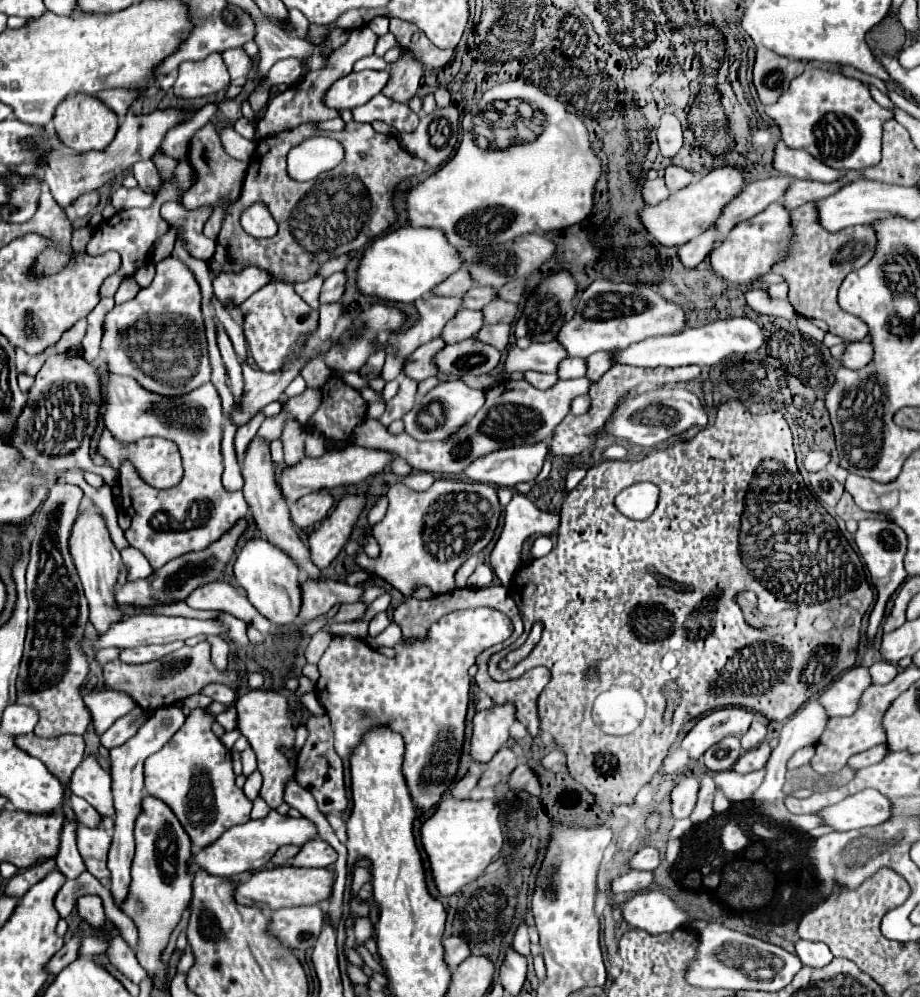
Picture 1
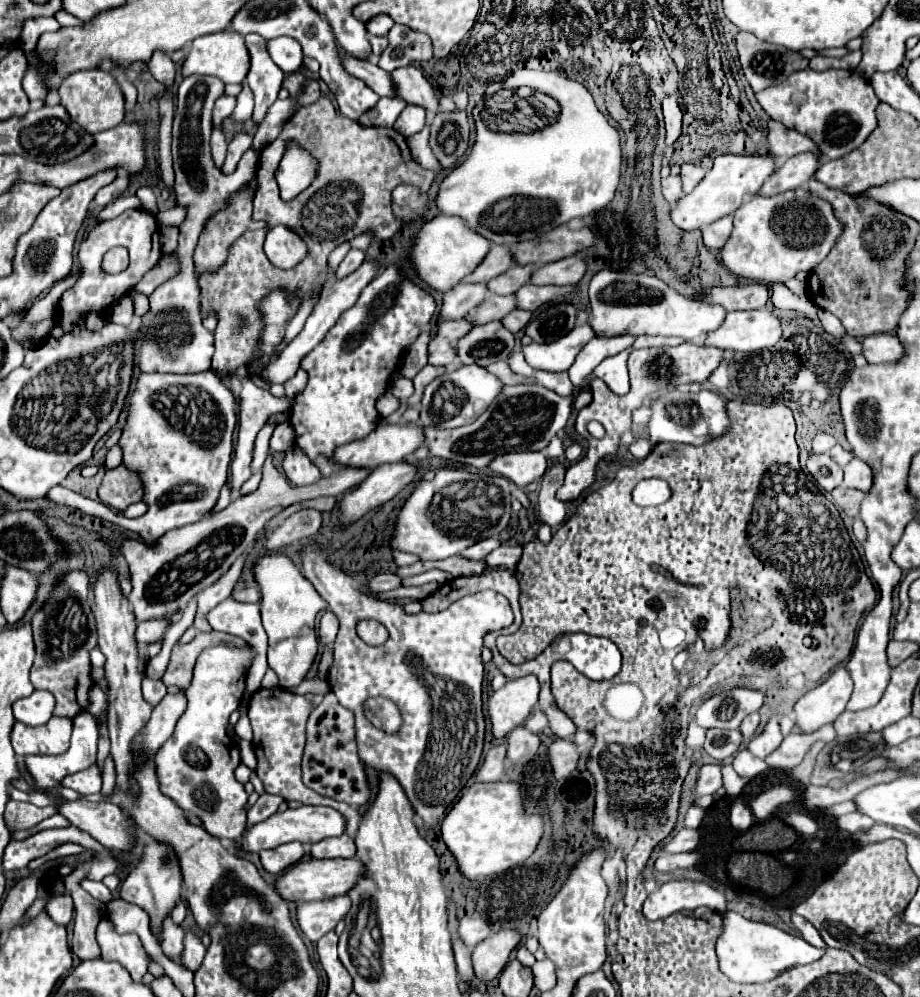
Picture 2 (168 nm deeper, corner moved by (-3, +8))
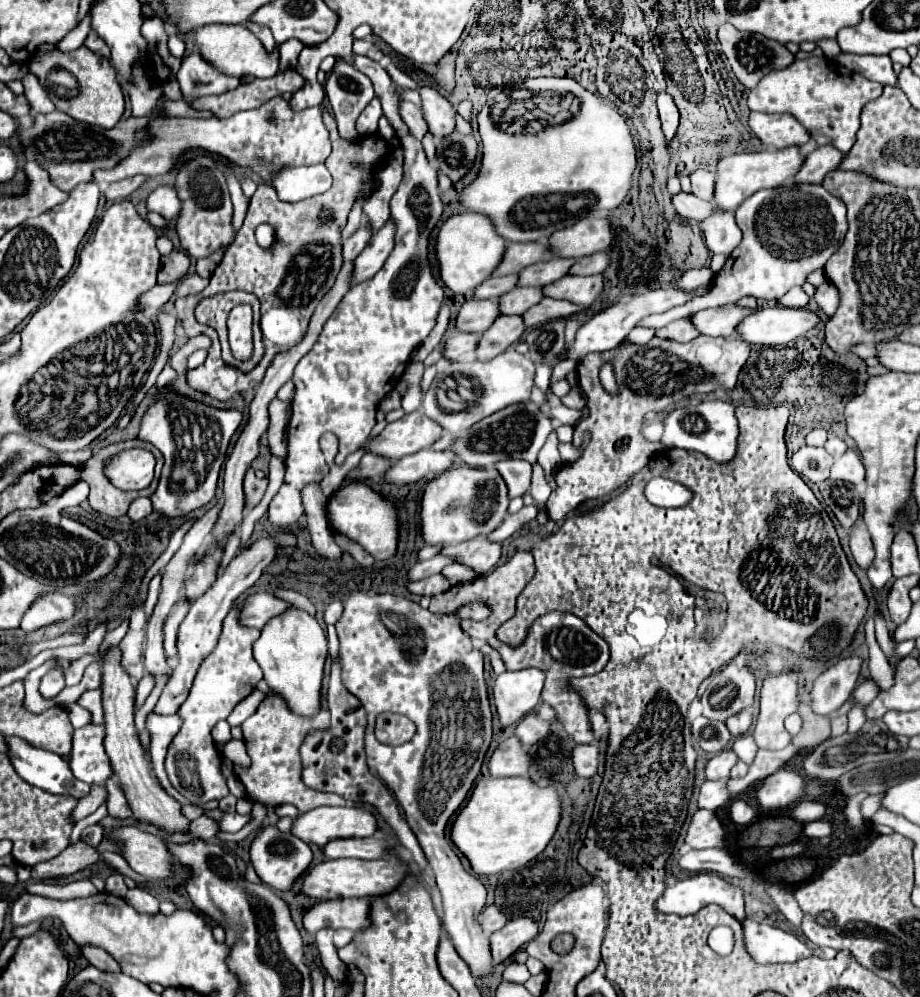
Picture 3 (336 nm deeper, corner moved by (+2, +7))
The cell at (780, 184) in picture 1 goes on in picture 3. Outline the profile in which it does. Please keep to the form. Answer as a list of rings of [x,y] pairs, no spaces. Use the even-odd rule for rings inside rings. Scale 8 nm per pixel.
[[[821,146],[807,154],[807,160],[795,176],[795,182],[821,184],[823,176],[827,176],[833,170],[839,170],[839,162],[843,162],[843,152],[835,150],[833,146]]]

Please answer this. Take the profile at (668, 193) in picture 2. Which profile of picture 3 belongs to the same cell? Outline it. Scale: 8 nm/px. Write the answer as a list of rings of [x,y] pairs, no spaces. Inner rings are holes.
[[[685,192],[673,196],[673,206],[675,206],[677,214],[691,218],[691,220],[705,220],[711,214],[719,212],[719,208],[713,206],[713,202],[705,202],[701,198],[695,198],[695,196],[685,194]]]

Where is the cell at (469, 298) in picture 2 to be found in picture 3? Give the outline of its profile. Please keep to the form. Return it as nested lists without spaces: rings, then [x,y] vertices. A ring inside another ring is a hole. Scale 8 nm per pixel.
[[[517,274],[511,276],[493,276],[489,280],[485,280],[477,290],[475,290],[475,298],[499,298],[507,292],[511,292],[513,288],[517,288]]]

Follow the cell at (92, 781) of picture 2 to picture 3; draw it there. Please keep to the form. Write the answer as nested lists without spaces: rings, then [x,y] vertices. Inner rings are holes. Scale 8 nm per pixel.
[[[17,736],[5,738],[5,744],[11,764],[21,774],[21,778],[33,786],[51,794],[71,794],[75,798],[89,794],[89,786],[71,774],[71,768],[65,760],[61,760],[61,756],[43,748],[35,748]]]

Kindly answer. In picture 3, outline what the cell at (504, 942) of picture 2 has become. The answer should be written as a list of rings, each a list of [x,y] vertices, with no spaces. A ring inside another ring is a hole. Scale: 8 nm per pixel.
[[[517,916],[509,920],[501,930],[491,934],[493,962],[499,964],[509,956],[513,956],[523,944],[527,944],[537,936],[537,930],[539,930],[539,924],[533,918]]]

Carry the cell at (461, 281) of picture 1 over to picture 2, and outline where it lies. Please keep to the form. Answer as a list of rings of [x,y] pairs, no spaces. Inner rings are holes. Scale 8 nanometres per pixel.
[[[492,245],[484,261],[468,277],[464,277],[464,283],[488,283],[492,277],[498,277],[500,273],[504,273],[510,263],[512,263],[510,247]]]

